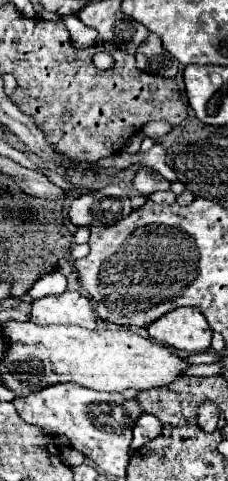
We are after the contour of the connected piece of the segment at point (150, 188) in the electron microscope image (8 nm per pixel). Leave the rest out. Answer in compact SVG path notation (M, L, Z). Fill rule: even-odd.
M140 170L136 176L134 176L134 188L148 196L148 194L154 194L158 190L170 190L170 182L160 176L158 172L150 172L150 170Z

